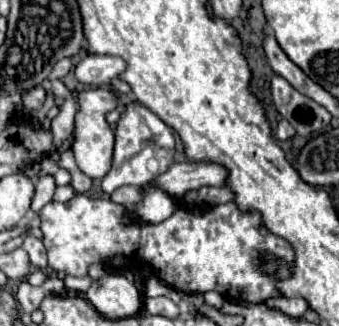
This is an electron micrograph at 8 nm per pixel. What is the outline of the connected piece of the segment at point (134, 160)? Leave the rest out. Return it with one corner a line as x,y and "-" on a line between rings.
131,101
125,105
125,111
121,113
121,119
117,121
115,129
115,153
113,153
113,167
103,177
101,189
103,193
113,193
119,187
125,185
147,185
157,175
167,171
167,167
173,163
175,155
175,137
173,129
163,123
151,109
145,105

